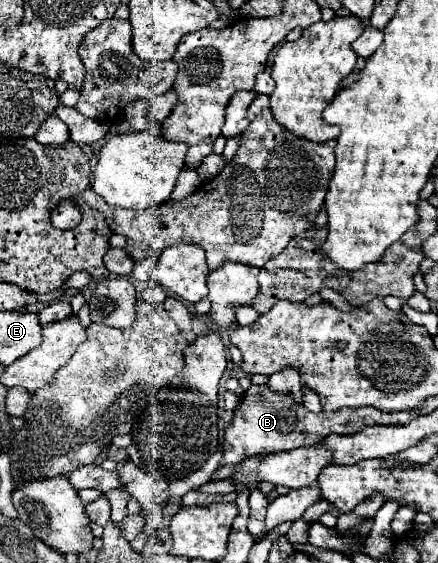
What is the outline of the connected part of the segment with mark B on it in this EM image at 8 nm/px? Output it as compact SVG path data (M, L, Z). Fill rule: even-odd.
M252 385L244 397L240 407L234 411L230 425L224 431L224 455L220 459L222 465L236 465L242 459L256 455L256 453L278 453L290 451L296 447L310 447L316 445L330 433L356 433L360 427L368 425L396 424L396 412L382 413L374 407L358 407L358 409L344 409L334 413L310 413L302 403L296 403L292 395L280 395L270 391L268 385Z

